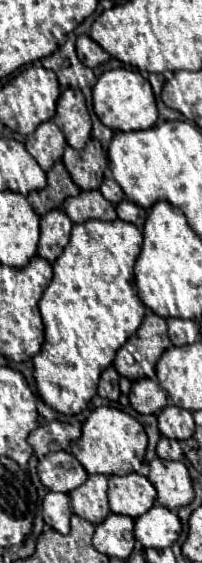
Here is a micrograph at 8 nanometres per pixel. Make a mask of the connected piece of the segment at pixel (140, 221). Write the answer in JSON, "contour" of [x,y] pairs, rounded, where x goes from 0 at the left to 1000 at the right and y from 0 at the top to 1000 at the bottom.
{"contour":[[[609,355],[599,362],[579,362],[579,384],[589,384],[599,391],[619,391],[619,394],[668,398],[678,405],[708,405],[728,377],[718,377],[698,366],[678,366],[678,362],[658,366],[639,355]]]}

